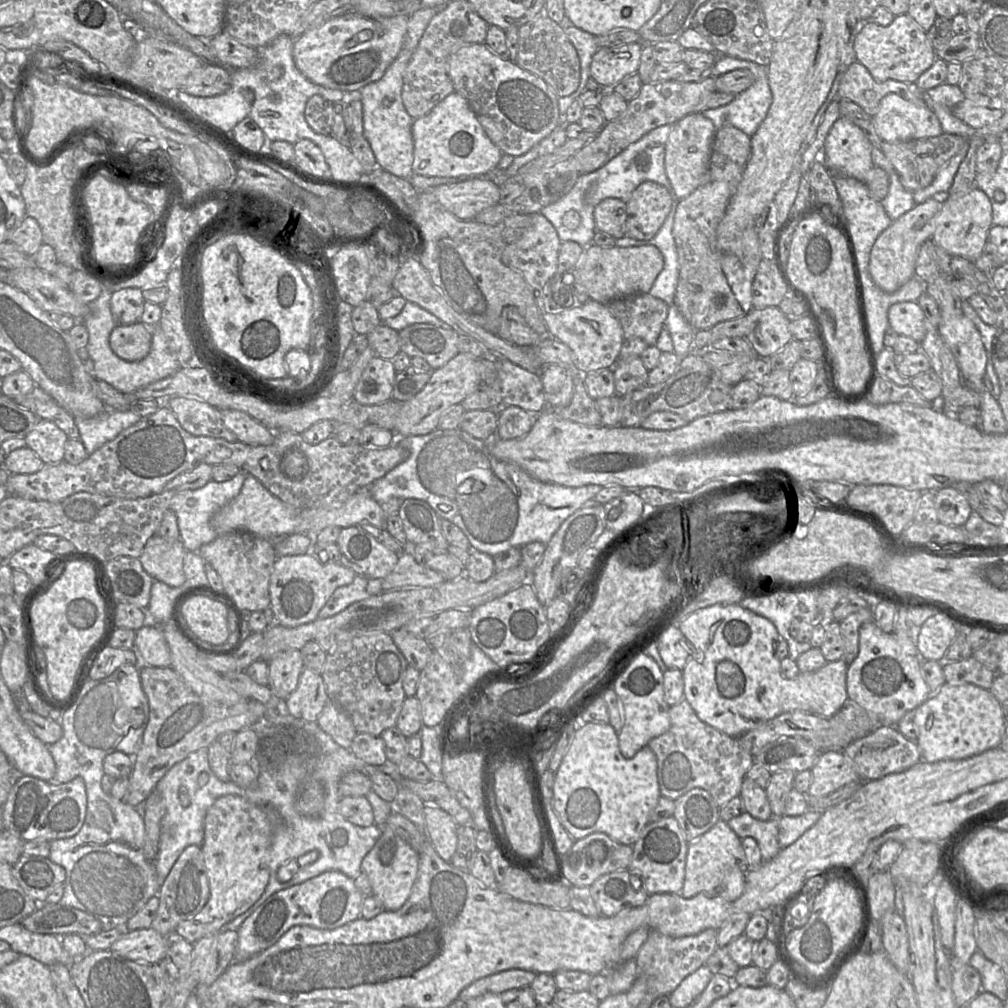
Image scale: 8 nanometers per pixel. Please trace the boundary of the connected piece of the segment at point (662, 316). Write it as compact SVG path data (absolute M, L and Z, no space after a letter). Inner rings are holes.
M639 293L605 304L620 322L625 338L639 338L654 346L665 329L670 305L651 294Z

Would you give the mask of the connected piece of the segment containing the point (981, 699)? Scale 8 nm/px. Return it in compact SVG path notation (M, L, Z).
M946 682L913 712L922 761L966 759L1001 745L1005 714L1002 703L988 689L973 684Z

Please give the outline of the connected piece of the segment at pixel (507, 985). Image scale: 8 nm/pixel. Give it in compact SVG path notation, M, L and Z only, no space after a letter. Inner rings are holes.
M510 969L492 974L468 985L460 992L458 999L466 1001L487 992L500 994L510 989L530 987L536 975L534 972L522 969Z

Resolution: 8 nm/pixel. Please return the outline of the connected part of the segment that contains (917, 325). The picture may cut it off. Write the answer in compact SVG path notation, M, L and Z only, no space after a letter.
M916 301L898 302L888 311L889 329L899 336L906 336L921 342L930 327L925 315Z

